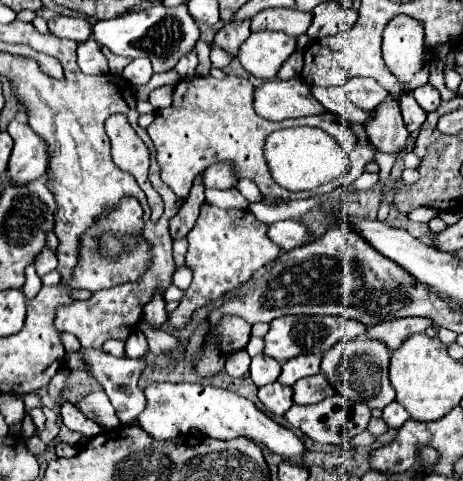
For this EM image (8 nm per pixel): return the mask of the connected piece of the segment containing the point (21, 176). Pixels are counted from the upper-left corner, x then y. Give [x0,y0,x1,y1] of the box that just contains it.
[6,120,46,186]

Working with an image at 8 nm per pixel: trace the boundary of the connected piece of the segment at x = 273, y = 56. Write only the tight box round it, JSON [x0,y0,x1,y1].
[238,30,296,80]

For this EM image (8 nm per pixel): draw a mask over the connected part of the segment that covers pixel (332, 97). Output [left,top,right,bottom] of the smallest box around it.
[312,86,374,122]

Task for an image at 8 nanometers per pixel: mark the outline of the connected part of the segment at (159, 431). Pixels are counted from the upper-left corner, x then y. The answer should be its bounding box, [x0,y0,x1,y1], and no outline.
[138,382,304,464]

